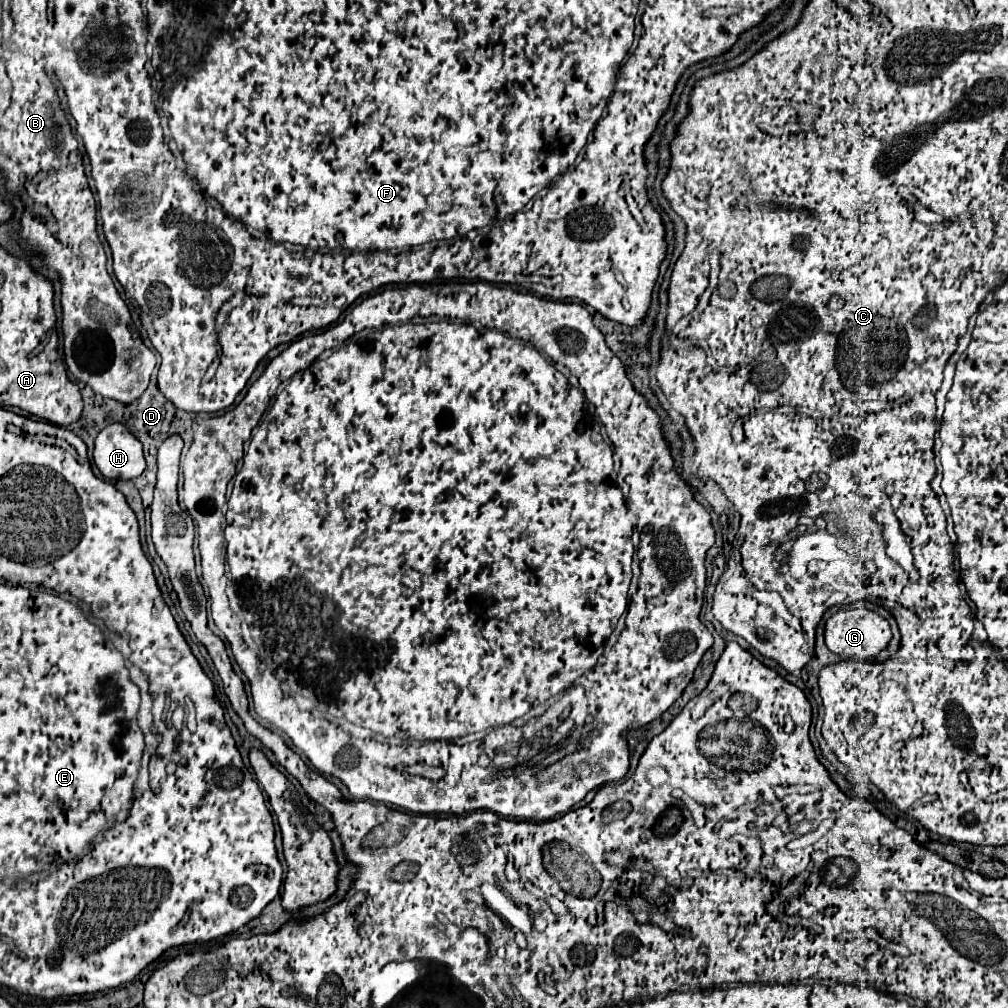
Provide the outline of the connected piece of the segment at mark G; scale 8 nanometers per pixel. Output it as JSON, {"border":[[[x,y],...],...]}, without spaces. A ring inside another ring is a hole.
{"border":[[[865,605],[841,609],[835,615],[831,615],[825,623],[825,643],[841,659],[873,659],[889,647],[889,641],[889,623],[875,611],[869,611]]]}

